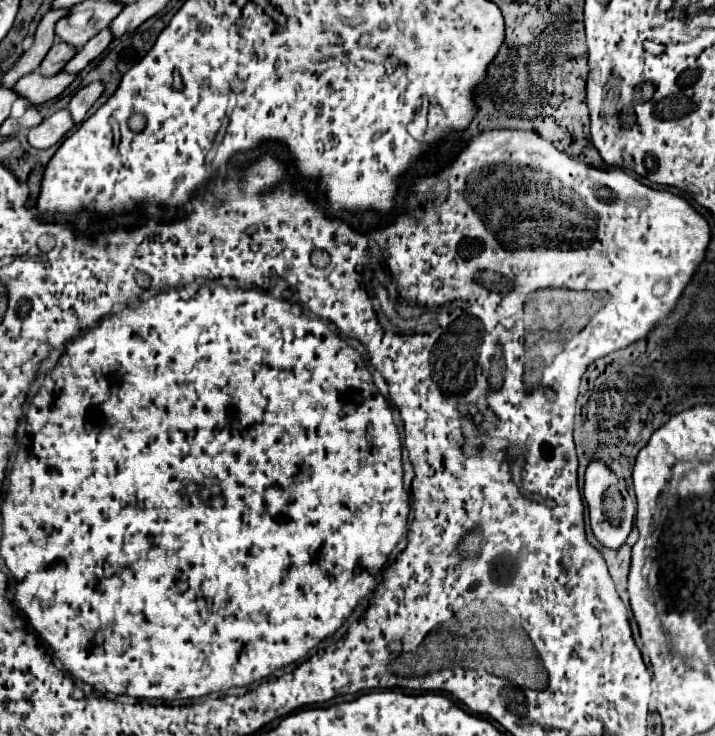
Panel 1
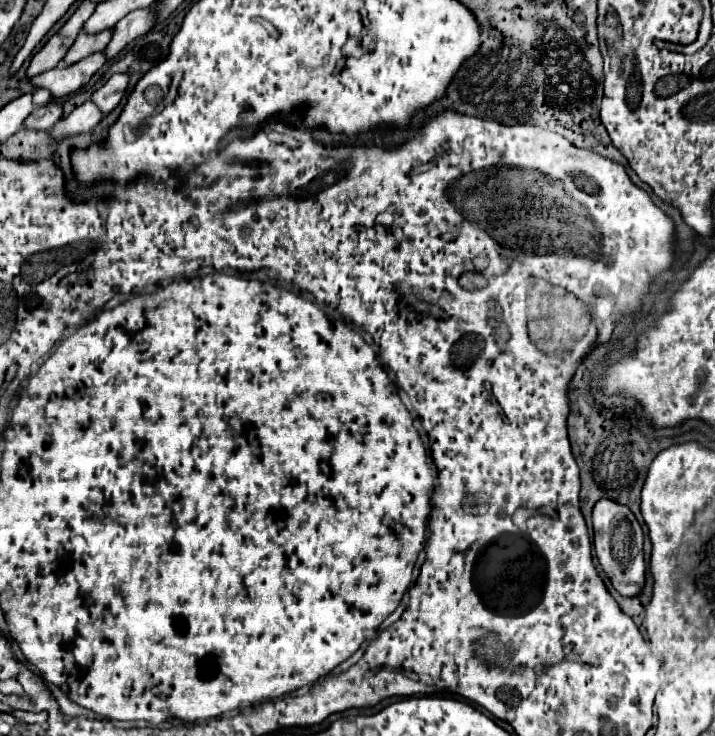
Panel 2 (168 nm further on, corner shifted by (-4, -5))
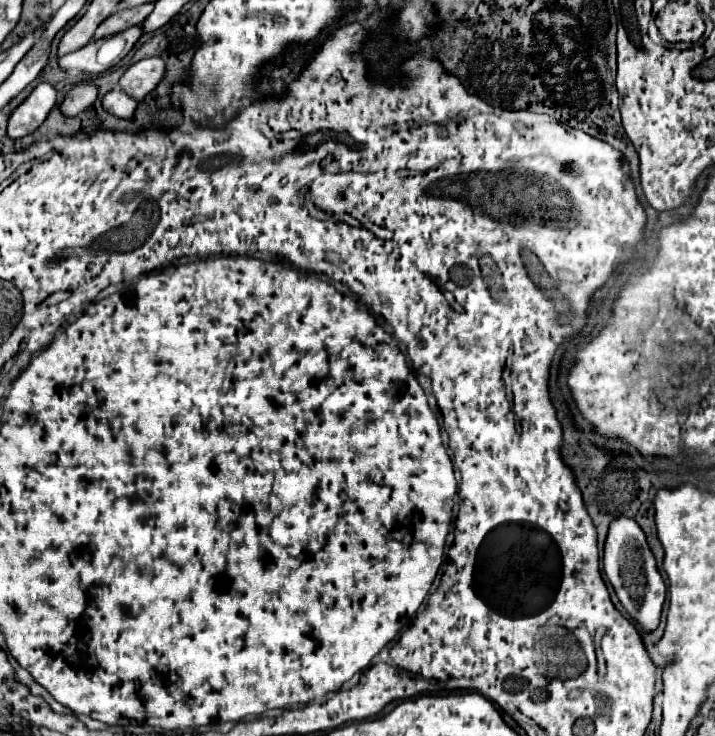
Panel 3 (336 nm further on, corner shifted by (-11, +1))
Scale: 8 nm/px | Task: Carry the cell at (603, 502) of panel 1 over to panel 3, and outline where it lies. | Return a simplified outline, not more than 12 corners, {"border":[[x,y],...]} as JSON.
{"border":[[609,524],[603,570],[633,622],[659,626],[665,582],[641,526]]}

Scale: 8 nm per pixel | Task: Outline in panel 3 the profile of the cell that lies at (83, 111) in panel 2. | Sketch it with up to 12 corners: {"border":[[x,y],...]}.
{"border":[[115,88],[101,100],[103,110],[117,118],[131,118],[137,100]]}

